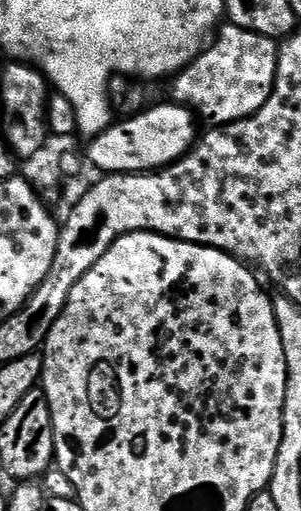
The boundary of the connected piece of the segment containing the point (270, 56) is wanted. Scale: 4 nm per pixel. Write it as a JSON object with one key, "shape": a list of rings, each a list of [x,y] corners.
{"shape":[[[228,22],[222,23],[208,47],[172,77],[172,103],[193,109],[202,121],[210,120],[213,126],[234,124],[254,116],[267,98],[271,98],[277,77],[278,51],[278,41]]]}

